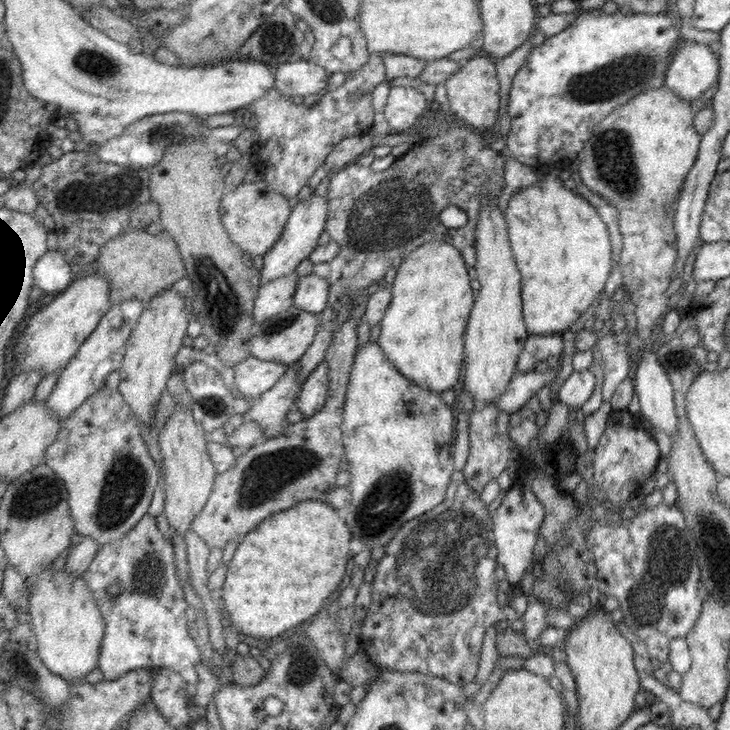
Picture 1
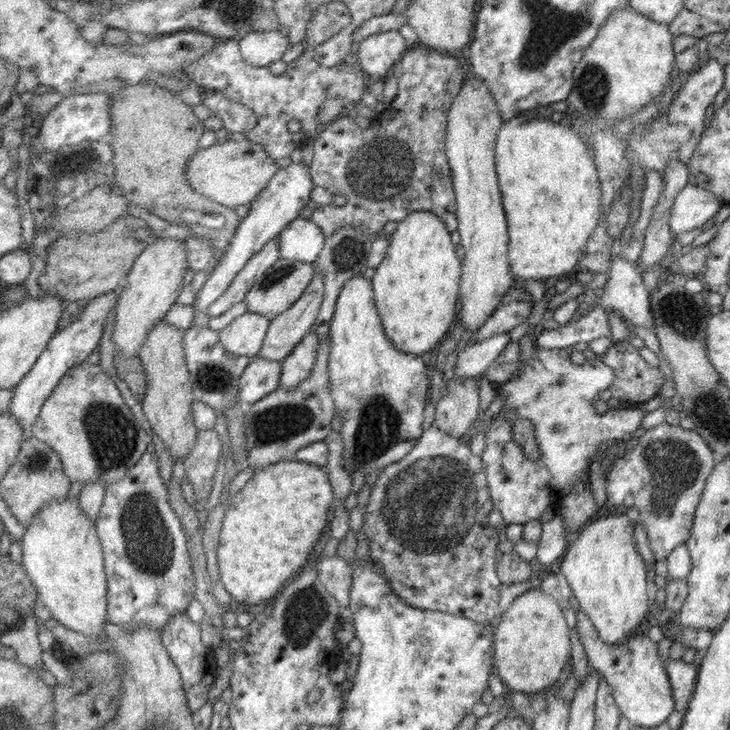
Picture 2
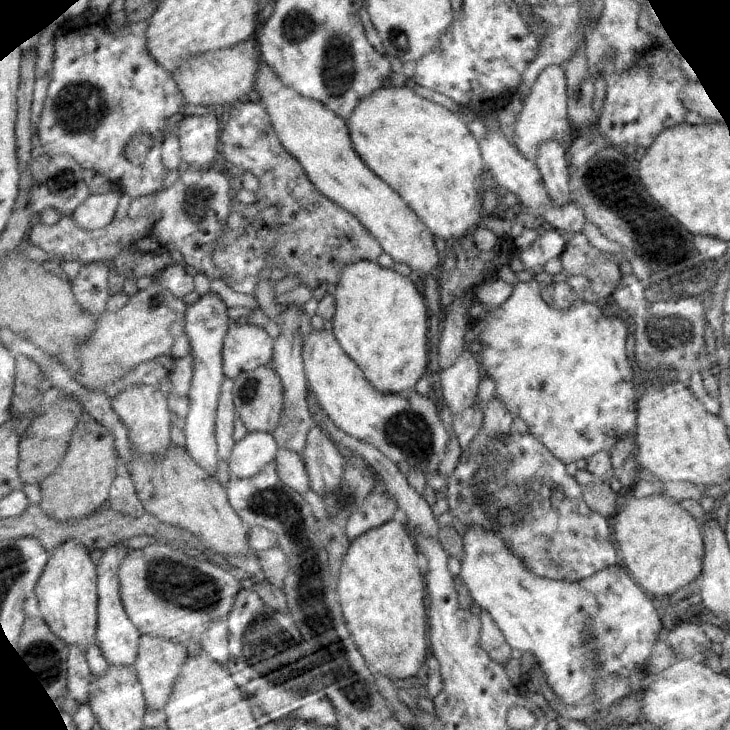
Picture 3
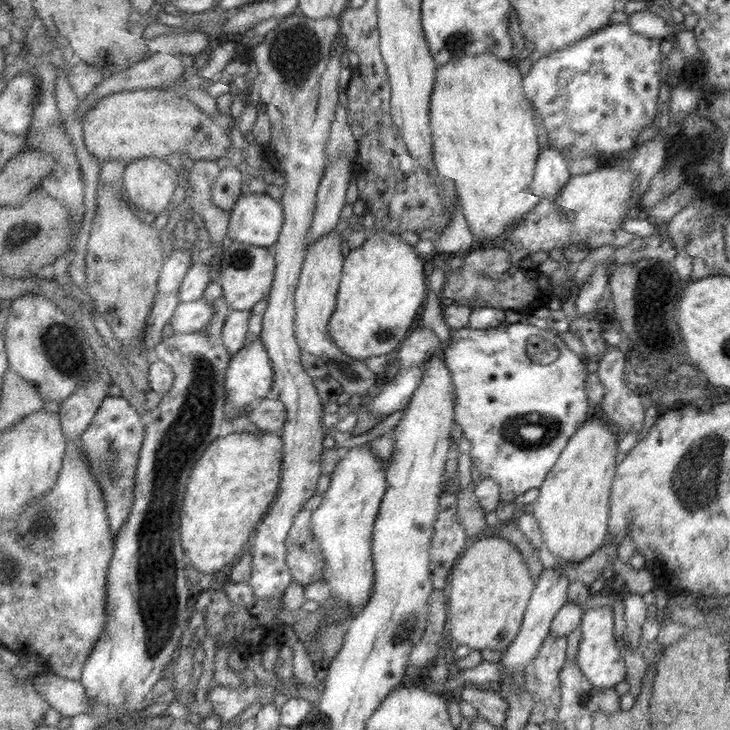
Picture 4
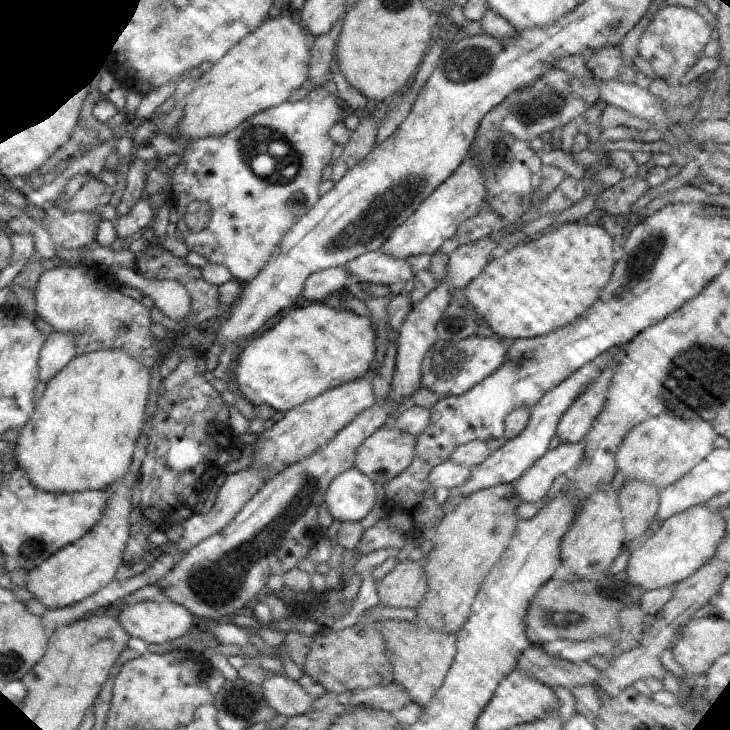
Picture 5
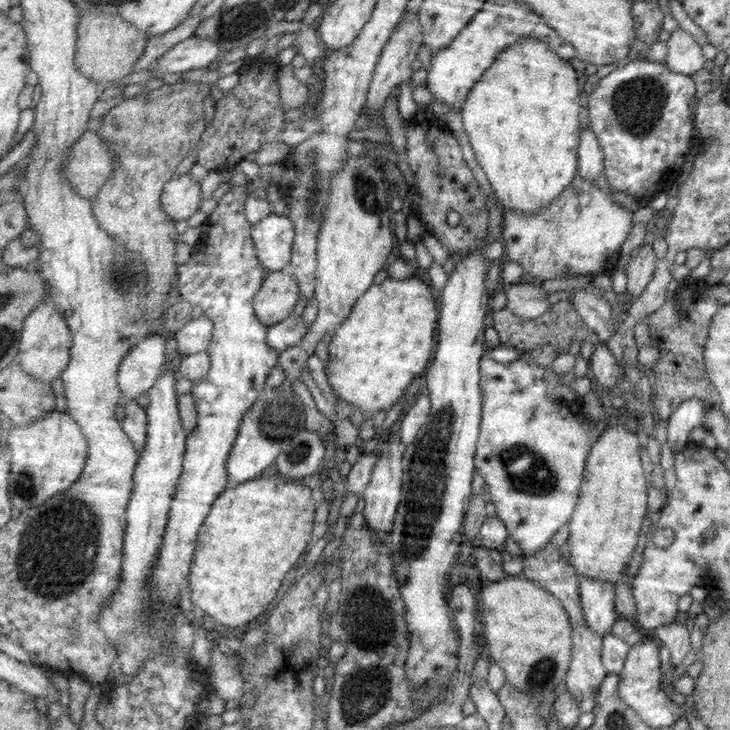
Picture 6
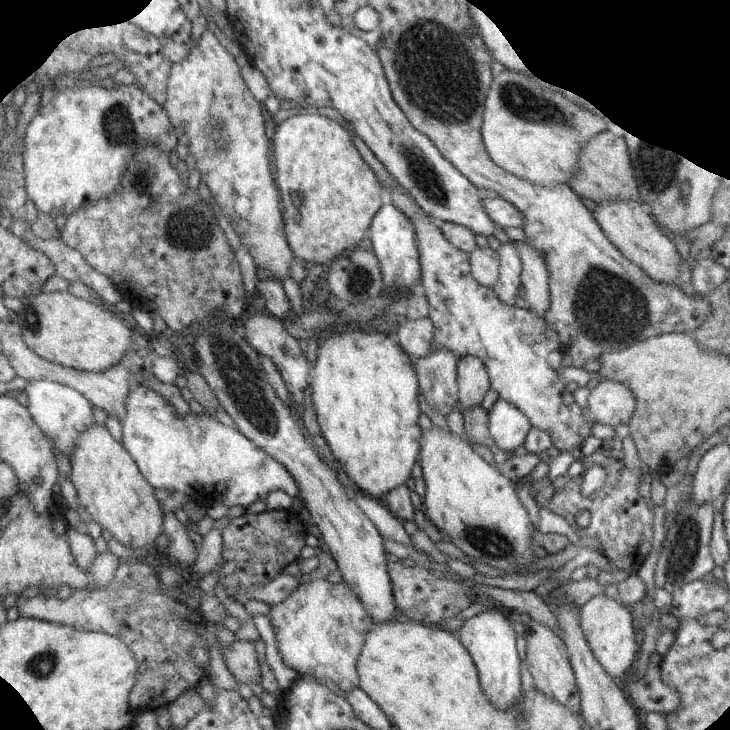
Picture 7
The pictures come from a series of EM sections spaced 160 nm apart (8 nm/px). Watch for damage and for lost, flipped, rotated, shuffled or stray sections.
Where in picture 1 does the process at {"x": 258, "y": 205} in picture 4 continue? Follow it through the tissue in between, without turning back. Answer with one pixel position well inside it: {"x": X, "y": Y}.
{"x": 310, "y": 293}

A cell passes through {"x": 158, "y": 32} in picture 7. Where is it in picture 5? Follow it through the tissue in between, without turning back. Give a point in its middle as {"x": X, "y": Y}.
{"x": 673, "y": 41}

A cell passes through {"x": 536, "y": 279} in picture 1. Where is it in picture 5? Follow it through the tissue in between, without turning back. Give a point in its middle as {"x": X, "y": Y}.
{"x": 82, "y": 434}

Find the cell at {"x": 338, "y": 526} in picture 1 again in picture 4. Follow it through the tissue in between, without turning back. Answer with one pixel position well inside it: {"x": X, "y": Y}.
{"x": 234, "y": 480}

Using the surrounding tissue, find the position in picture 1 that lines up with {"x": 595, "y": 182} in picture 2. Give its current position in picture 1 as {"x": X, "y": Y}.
{"x": 608, "y": 234}

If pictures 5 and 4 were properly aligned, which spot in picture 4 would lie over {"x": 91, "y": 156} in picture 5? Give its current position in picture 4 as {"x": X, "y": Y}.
{"x": 655, "y": 333}

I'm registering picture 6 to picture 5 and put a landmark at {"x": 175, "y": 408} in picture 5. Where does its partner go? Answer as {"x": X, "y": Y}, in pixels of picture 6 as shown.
{"x": 466, "y": 214}

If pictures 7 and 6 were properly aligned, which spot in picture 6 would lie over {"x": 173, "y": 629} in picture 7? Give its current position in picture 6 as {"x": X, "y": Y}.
{"x": 656, "y": 322}

